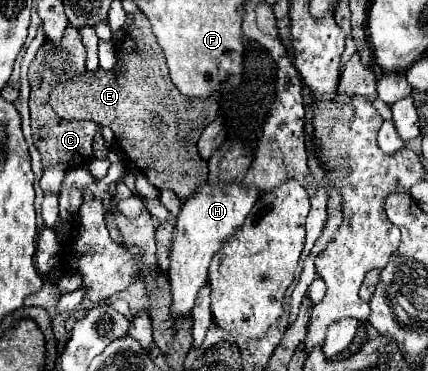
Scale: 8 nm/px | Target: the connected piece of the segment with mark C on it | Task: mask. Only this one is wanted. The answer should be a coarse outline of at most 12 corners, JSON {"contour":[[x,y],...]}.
{"contour":[[68,24],[44,42],[28,70],[34,144],[42,166],[92,160],[92,120],[62,120],[50,88],[86,70]]}

